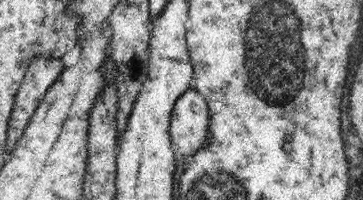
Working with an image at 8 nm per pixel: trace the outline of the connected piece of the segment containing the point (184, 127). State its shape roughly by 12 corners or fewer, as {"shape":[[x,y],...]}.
{"shape":[[192,85],[175,100],[170,138],[190,158],[207,140],[209,107]]}

